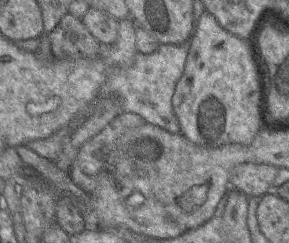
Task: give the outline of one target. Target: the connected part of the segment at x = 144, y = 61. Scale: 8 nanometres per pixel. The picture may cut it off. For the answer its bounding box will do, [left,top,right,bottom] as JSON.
[97,39,191,134]

